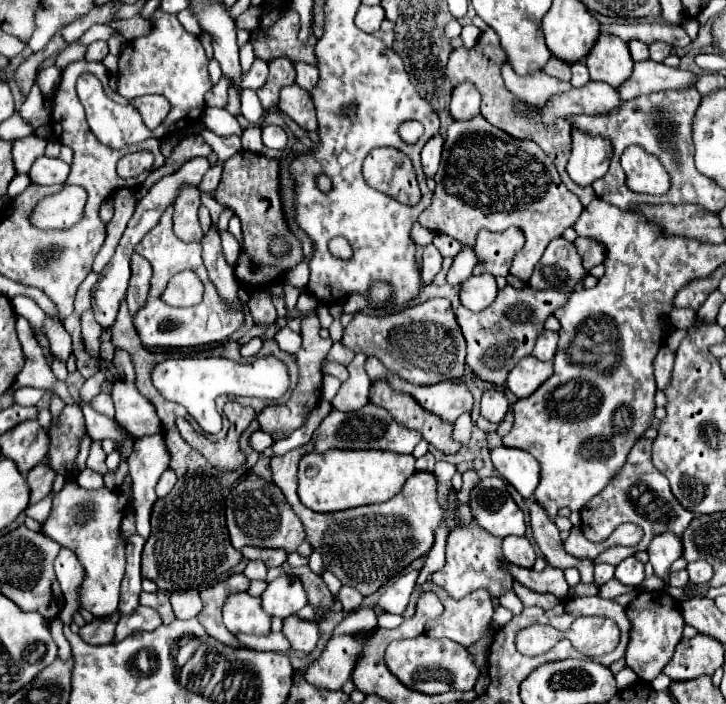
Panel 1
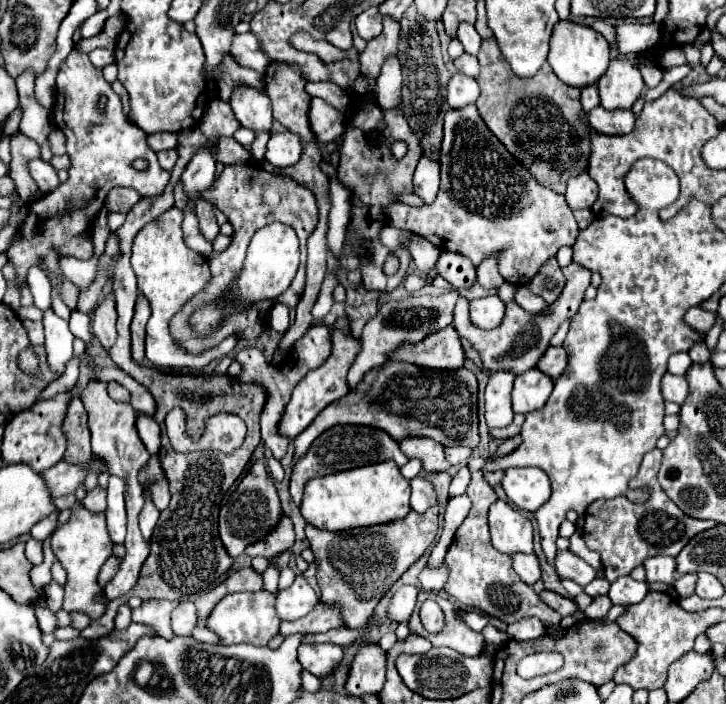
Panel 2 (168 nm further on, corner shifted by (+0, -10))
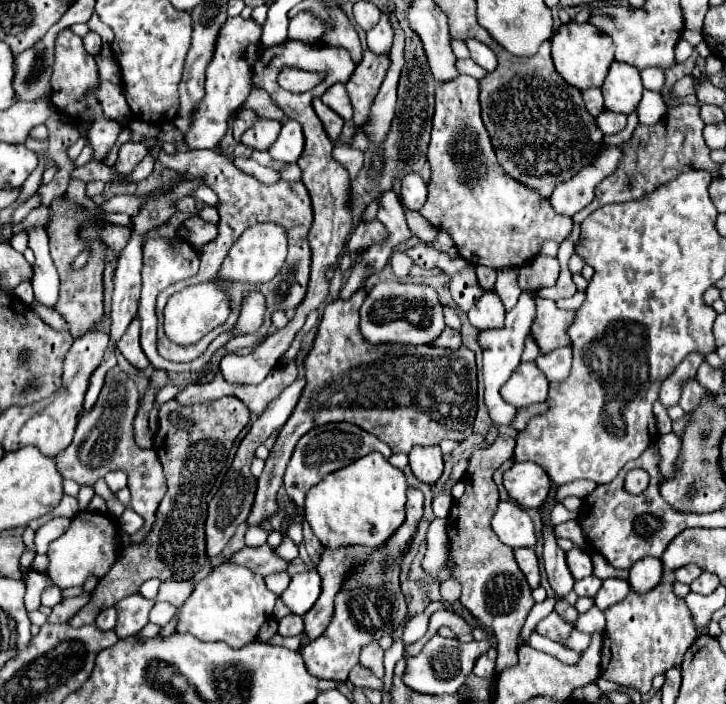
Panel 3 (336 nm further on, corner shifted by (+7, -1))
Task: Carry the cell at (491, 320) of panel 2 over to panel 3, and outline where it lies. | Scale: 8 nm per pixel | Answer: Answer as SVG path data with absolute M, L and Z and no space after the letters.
M485 291L467 315L469 315L469 321L473 327L495 329L495 327L503 327L505 307L495 291Z

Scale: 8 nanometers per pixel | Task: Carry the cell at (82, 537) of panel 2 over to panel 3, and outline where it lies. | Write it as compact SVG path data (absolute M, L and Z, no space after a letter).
M79 511L71 519L71 527L61 537L49 543L49 551L47 551L49 577L61 589L83 585L89 575L95 575L99 579L105 577L119 555L113 547L113 539L115 539L115 521L111 517L93 511Z

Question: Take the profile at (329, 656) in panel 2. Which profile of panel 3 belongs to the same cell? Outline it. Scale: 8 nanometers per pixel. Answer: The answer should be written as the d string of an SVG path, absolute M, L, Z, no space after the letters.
M415 487L407 489L407 517L405 523L389 537L387 549L377 551L371 555L371 561L347 579L345 587L337 597L335 615L325 629L325 633L305 647L299 649L307 671L319 679L333 679L333 681L347 681L349 671L359 663L359 651L363 645L371 643L373 639L381 639L383 635L391 635L399 625L407 619L407 603L399 589L399 563L403 559L403 551L411 543L411 537L417 531L417 523L423 515L423 493Z

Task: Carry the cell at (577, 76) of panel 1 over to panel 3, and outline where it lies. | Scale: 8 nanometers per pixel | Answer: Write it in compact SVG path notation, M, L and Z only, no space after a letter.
M589 87L589 89L583 89L581 91L583 95L583 101L585 101L585 107L591 115L597 115L601 113L605 107L603 107L603 97L601 97L601 89L599 87Z

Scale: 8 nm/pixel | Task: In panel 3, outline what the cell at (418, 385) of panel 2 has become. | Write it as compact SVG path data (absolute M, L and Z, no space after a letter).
M359 287L349 299L337 299L329 303L323 311L323 319L315 337L315 345L305 357L305 377L307 387L297 403L297 409L283 425L275 447L271 449L269 459L265 461L265 469L257 483L257 495L253 503L253 511L247 519L247 525L263 525L271 515L279 511L277 505L277 489L283 485L283 473L287 463L293 455L297 441L313 427L347 421L355 423L361 429L373 433L375 437L383 439L393 453L409 453L413 445L437 445L443 439L463 441L473 433L473 421L477 411L477 369L475 369L475 355L461 347L461 349L441 349L433 345L369 345L357 331L359 321L359 307L365 301L365 287Z

